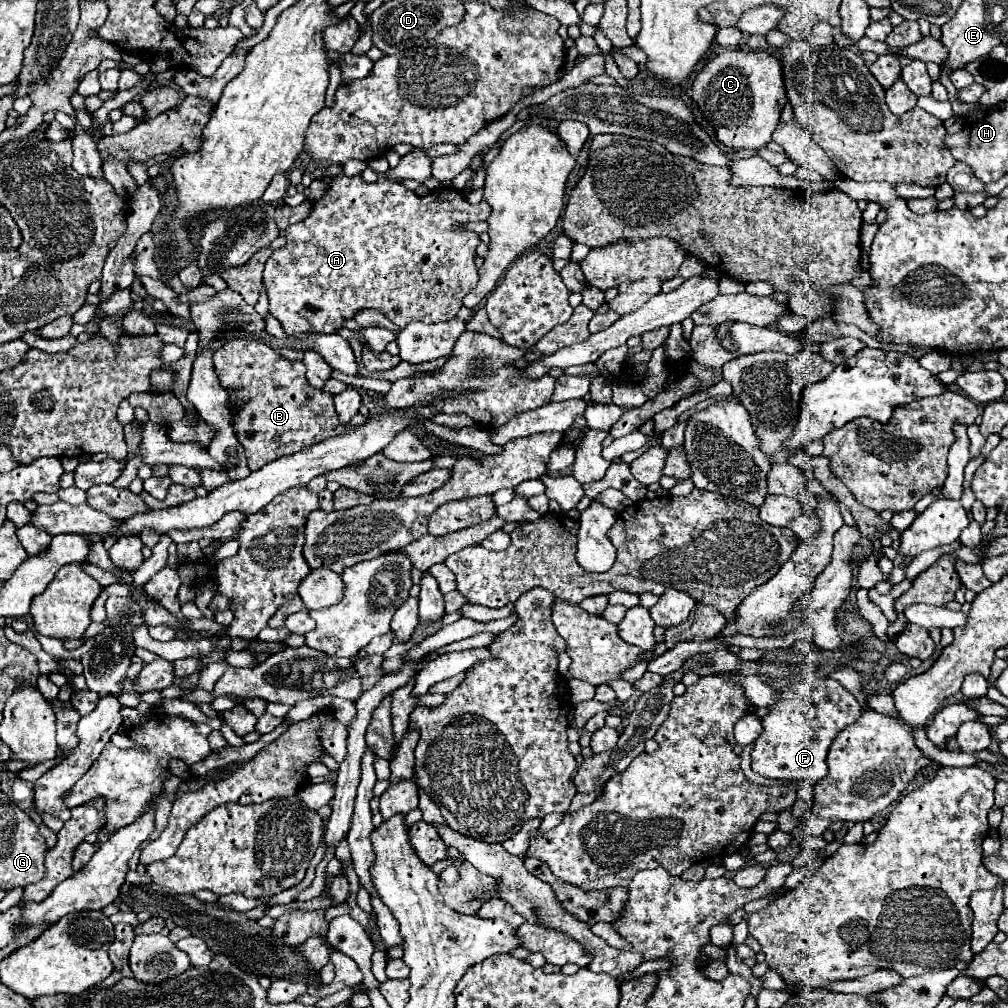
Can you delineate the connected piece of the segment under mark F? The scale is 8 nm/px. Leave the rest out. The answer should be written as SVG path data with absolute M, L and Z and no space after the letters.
M811 676L811 678L801 678L793 684L789 684L787 688L783 688L779 692L779 700L775 704L771 704L769 712L761 718L763 730L761 730L759 738L755 740L755 748L751 752L753 772L763 778L775 778L775 780L791 778L791 780L803 780L807 784L815 784L827 772L825 756L827 756L827 750L829 750L835 734L839 730L843 730L845 726L853 724L861 716L861 712L863 710L857 704L855 696L837 680Z

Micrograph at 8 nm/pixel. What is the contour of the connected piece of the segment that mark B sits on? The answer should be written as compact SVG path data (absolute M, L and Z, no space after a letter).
M255 338L227 342L213 354L213 362L221 386L235 398L235 436L245 448L251 470L263 468L277 458L301 452L317 442L341 436L369 422L369 414L357 412L343 424L335 410L333 396L307 382L303 362L289 362Z

